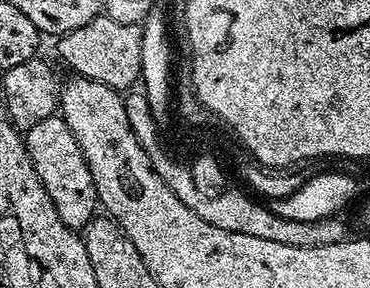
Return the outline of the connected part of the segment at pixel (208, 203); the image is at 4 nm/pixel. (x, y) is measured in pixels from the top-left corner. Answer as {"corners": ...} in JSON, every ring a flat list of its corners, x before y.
{"corners":[[228,187,217,199,199,197,193,208,201,219,205,219,213,227,221,227,225,231,233,231,241,235,253,235,256,239,270,239,273,243,285,243,289,247,321,247,348,240,347,225,343,217,336,215,323,221,299,222,297,219,282,218,274,214,267,203,258,205,256,198,250,192,242,193,239,189]]}

